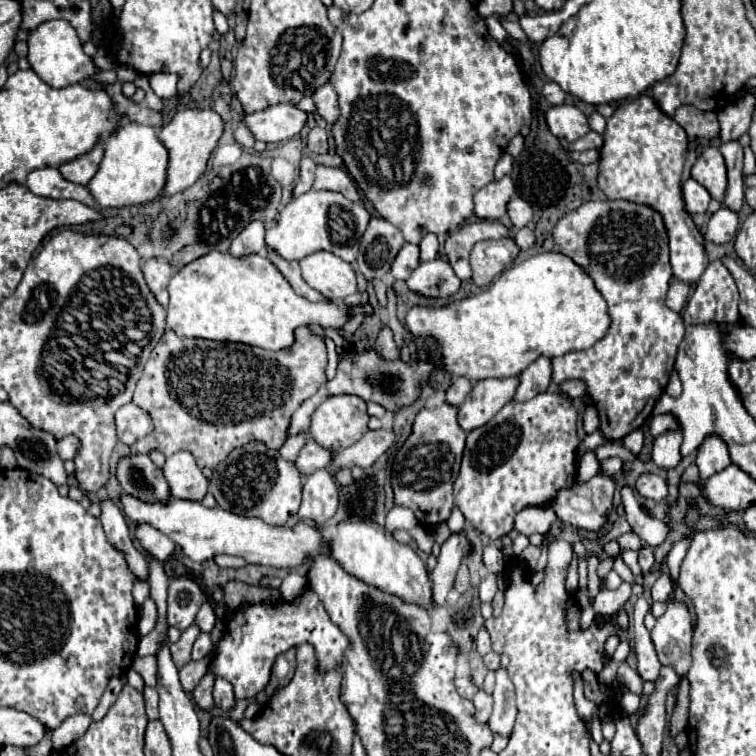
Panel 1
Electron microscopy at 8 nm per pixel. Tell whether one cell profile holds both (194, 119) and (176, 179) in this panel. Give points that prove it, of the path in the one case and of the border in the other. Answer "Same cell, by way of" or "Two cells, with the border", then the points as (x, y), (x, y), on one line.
Same cell, by way of (185, 160)

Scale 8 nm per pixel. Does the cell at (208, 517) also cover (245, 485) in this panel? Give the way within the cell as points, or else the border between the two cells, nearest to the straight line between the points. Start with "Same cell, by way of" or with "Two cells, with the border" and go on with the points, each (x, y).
Two cells, with the border (217, 505), (223, 508), (223, 510), (239, 514), (239, 516), (259, 517), (263, 522), (271, 526), (285, 525)

